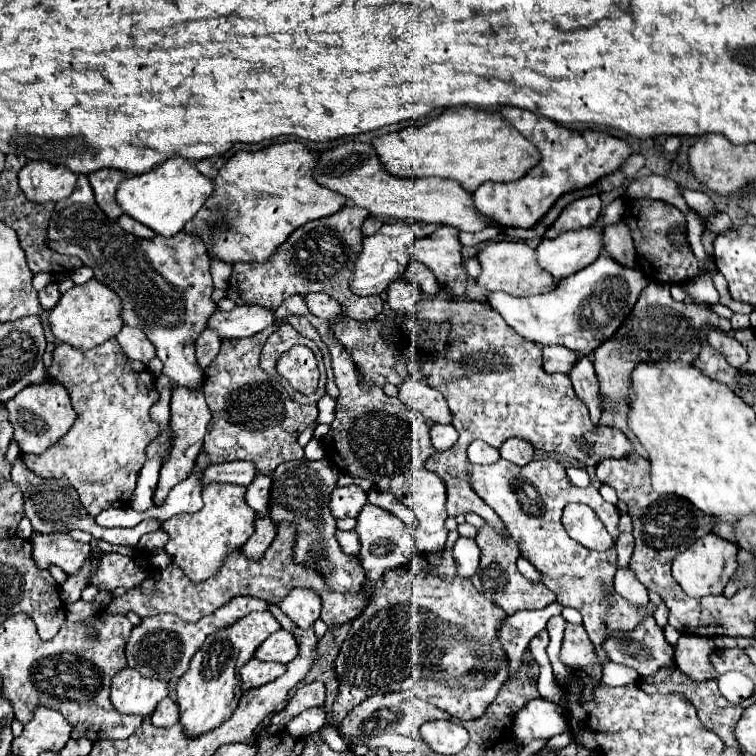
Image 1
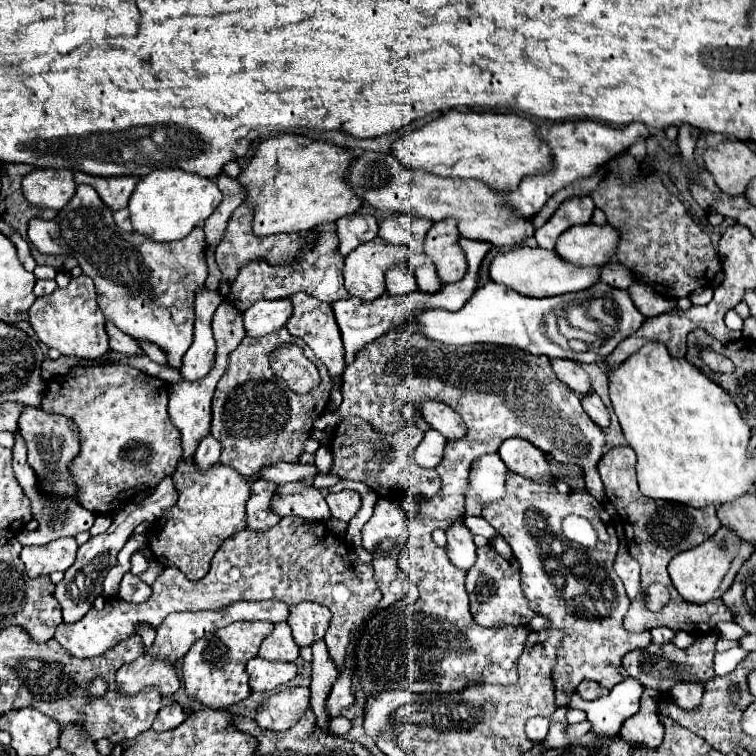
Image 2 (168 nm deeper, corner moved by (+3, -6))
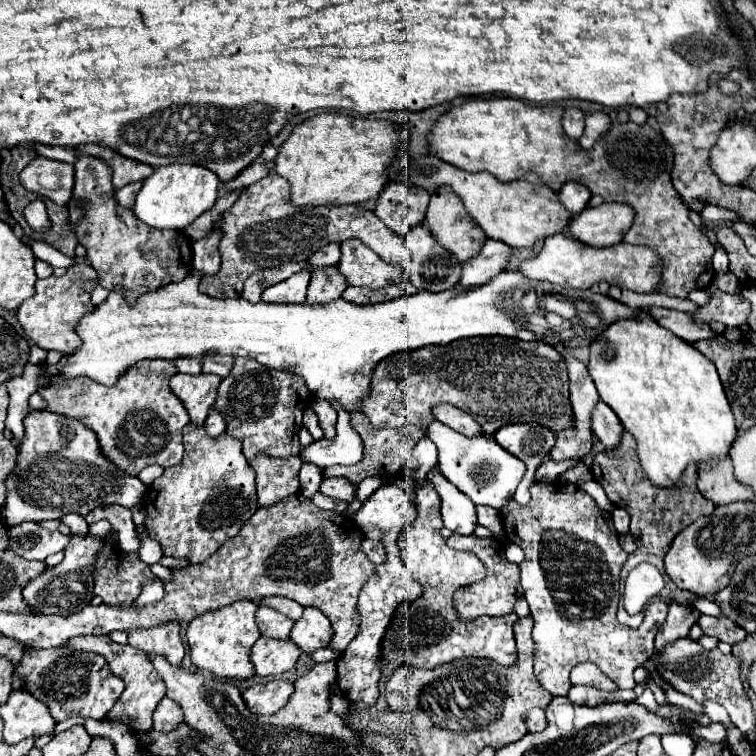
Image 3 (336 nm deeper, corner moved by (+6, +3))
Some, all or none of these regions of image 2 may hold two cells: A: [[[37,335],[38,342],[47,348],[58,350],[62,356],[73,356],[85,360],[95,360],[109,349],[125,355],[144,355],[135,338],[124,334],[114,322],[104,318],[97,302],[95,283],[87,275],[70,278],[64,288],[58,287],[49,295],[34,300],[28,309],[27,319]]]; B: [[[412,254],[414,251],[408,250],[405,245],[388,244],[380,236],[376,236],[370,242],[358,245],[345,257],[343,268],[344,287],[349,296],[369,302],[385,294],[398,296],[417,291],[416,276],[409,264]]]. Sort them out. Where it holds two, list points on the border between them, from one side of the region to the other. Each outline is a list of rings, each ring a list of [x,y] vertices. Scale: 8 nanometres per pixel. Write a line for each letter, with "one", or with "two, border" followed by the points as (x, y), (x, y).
A: two, border (106, 319), (104, 329), (110, 348)
B: two, border (408, 261), (397, 261), (385, 271), (386, 293)

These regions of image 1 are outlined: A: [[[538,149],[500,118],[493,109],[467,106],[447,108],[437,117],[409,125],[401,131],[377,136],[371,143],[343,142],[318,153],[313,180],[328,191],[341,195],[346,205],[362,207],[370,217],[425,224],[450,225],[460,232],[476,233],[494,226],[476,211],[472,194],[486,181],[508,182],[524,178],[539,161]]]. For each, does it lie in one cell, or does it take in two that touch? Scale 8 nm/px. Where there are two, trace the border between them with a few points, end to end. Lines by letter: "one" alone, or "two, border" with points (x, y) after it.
A: two, border (370, 143), (379, 162), (394, 176), (402, 178), (425, 176), (450, 178), (471, 194)

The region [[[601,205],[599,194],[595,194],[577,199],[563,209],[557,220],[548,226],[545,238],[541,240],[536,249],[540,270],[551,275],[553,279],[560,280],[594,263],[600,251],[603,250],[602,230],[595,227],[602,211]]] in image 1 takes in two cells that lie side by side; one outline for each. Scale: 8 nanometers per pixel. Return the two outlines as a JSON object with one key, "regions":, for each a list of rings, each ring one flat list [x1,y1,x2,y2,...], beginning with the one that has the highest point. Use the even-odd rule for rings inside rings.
{"regions":[[[599,194,573,201,563,209,557,220,548,226,545,238,551,239,563,234,564,231,573,232,594,226,601,214,601,205]],[[594,226,564,231,555,238,543,238,536,249,540,270,553,279,563,279,582,271,603,250,602,230]]]}

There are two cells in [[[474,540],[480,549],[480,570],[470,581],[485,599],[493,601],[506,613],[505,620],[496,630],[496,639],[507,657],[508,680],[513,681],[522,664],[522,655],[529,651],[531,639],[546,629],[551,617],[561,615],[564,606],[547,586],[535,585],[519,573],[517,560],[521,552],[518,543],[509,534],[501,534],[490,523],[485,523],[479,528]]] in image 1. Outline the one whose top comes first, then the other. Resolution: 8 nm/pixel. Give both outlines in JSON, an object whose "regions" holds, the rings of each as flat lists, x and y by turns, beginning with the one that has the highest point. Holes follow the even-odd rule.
{"regions":[[[485,523,479,528,474,540,480,549,480,570,470,578,470,581,485,599,501,607,507,616,521,610,545,609,547,605,555,602,556,596,547,586,535,585,519,573,517,560,521,552,513,537,509,534,501,534,490,523]],[[555,600,538,610,521,610,513,615,506,615,505,620,496,630,496,639,503,649,508,662,508,680,513,681,522,664,522,655,528,653,531,639,546,629,548,620,561,615,564,606]]]}

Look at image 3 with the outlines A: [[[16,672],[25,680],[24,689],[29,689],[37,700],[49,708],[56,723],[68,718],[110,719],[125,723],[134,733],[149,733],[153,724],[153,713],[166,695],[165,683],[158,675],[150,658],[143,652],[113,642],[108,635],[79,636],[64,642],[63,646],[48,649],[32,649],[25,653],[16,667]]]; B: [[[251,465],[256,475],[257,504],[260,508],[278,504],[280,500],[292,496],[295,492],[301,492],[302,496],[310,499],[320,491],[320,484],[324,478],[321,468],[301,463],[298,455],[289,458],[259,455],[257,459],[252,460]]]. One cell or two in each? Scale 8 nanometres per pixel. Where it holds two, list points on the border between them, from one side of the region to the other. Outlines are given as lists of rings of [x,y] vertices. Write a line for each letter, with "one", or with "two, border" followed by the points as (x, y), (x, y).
A: two, border (63, 646), (70, 651), (98, 653), (108, 669), (124, 683), (106, 718)
B: two, border (303, 464), (298, 472), (300, 491)

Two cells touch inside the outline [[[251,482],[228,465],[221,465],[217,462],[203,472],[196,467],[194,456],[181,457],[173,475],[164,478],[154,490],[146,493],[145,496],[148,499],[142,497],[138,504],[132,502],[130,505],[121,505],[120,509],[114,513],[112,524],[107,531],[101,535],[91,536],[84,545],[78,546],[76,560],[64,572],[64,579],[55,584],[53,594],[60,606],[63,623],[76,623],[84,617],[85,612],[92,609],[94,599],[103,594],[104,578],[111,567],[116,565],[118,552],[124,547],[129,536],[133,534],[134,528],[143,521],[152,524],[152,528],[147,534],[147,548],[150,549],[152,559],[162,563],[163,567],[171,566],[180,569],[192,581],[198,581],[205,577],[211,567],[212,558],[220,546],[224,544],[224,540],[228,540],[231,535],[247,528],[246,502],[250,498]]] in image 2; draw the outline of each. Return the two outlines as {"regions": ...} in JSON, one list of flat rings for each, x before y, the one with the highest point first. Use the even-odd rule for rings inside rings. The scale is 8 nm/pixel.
{"regions":[[[194,456,181,457,171,476,178,498,152,524,147,534,147,548,151,558,162,563,163,567,176,567,188,579,198,581,208,573,212,558,224,540,247,528,246,502,250,498,252,481,219,462,204,472,200,471]],[[172,476,164,478,154,490,145,495,148,499,142,497,141,502,130,505,121,505,120,509,114,513,112,524,107,531,101,535,91,536,84,545,78,546,76,560,64,572,64,579,55,584,53,597,57,600,63,616,63,623,76,623,84,617,85,612,92,609,94,599,103,594,104,578,117,562,118,552,124,547,134,528,143,521,150,524,155,523,160,518,164,509,170,508,178,498,178,492,174,488]]]}

